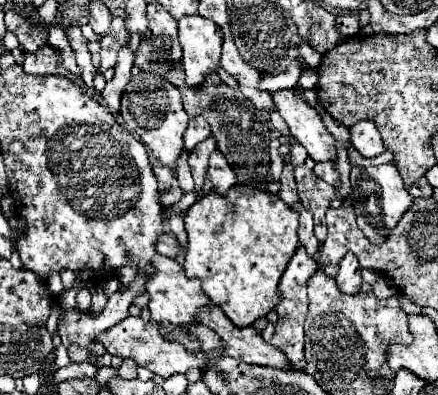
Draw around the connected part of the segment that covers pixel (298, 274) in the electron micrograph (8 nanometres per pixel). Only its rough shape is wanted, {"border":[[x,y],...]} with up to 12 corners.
{"border":[[300,247],[290,259],[270,341],[304,371],[306,285],[318,269]]}

